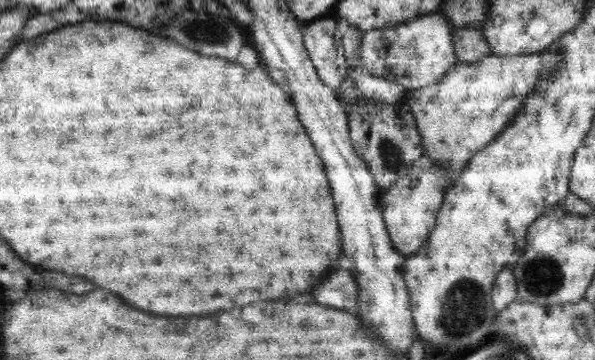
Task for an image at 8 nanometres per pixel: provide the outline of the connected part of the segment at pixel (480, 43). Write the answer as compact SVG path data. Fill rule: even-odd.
M454 29L451 32L454 51L459 62L479 62L491 55L491 45L482 29Z

